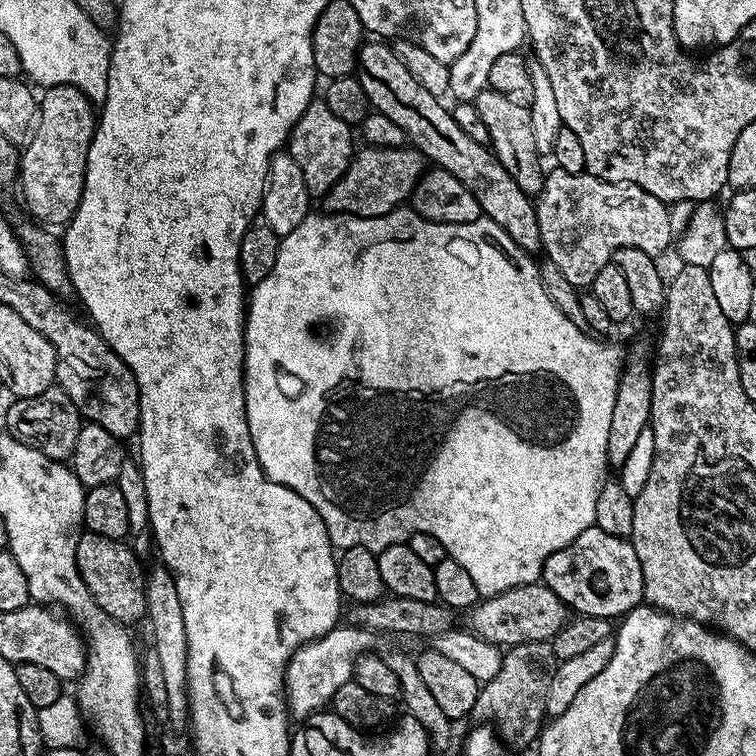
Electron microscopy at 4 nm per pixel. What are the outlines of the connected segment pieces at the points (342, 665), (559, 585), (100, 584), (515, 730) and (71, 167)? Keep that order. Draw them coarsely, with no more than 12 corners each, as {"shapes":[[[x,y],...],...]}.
{"shapes":[[[337,626],[284,671],[293,717],[321,711],[373,651],[373,633]],[[595,526],[546,558],[542,583],[581,616],[645,603],[631,539]],[[85,531],[76,565],[112,620],[145,619],[145,573],[124,540]],[[549,641],[514,644],[472,716],[505,749],[537,743],[557,663]],[[74,86],[43,89],[20,152],[33,221],[78,210],[96,121]]]}

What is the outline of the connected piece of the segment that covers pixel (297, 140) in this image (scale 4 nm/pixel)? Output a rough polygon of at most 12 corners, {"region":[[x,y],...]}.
{"region":[[313,98],[288,135],[309,197],[323,198],[354,155],[353,125]]}

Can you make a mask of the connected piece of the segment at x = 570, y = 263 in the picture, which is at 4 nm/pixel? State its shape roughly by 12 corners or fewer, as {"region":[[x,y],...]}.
{"region":[[553,167],[543,255],[579,290],[620,248],[659,257],[669,205]]}

